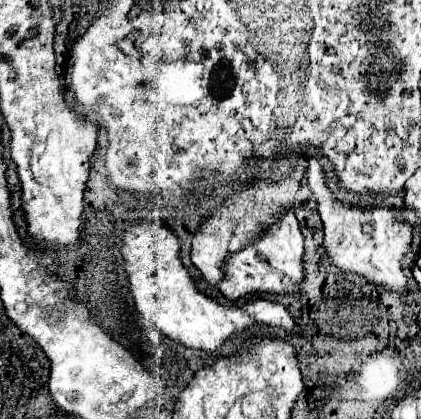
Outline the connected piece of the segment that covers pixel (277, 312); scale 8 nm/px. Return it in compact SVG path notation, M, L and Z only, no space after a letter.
M163 220L133 222L123 234L121 254L125 258L125 272L129 274L131 294L135 308L143 318L143 326L161 330L167 338L183 344L185 348L195 348L203 352L221 352L223 344L247 332L255 322L259 326L275 326L285 334L299 338L301 330L291 318L291 314L277 302L253 300L243 308L221 306L215 298L199 292L179 260L177 236L163 224Z

